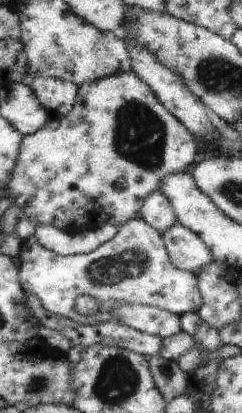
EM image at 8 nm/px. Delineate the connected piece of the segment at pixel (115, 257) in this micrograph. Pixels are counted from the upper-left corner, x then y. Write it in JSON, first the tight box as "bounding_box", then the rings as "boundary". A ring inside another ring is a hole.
{"bounding_box":[19,218,203,326],"boundary":[[[141,218],[126,221],[113,239],[91,254],[60,256],[41,247],[33,235],[22,244],[19,257],[20,286],[23,291],[27,295],[36,295],[50,314],[86,326],[113,319],[109,313],[116,304],[153,306],[180,316],[197,312],[203,305],[197,276],[171,263],[161,233]],[[82,295],[95,295],[96,300],[105,307],[104,315],[81,317],[75,311],[75,300]]]}

